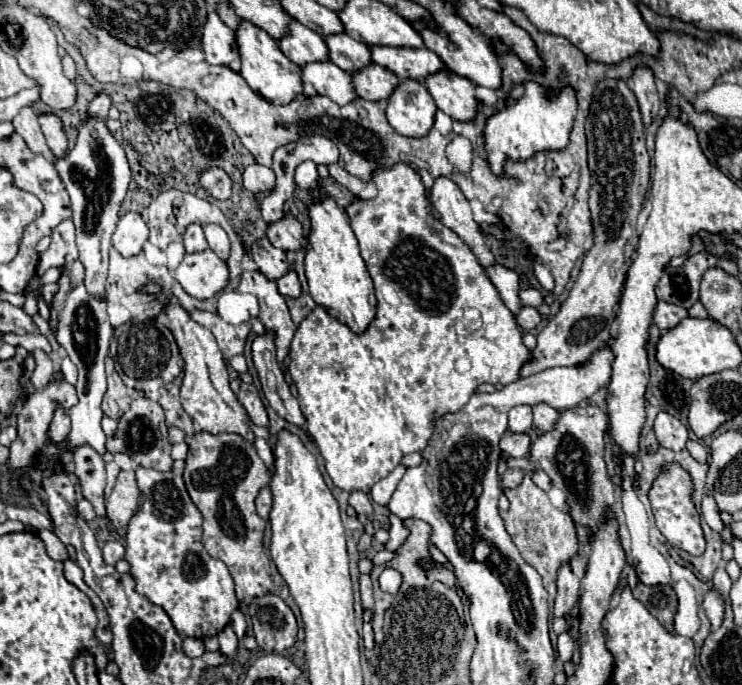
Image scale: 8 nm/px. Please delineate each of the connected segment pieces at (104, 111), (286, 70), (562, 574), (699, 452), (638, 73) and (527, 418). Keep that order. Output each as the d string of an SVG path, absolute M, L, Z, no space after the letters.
M98 94L88 106L88 114L94 114L94 116L106 120L110 106L112 106L112 98L108 94Z
M240 20L238 28L236 28L236 46L238 46L240 58L242 58L240 74L256 94L260 94L262 98L266 98L272 104L286 104L286 102L294 100L298 94L302 94L300 66L290 62L280 52L276 40L270 34L266 34L264 30L258 30L258 26L254 26L252 22Z
M562 564L558 568L556 586L558 586L558 594L554 604L554 616L566 616L580 594L580 578L570 570L568 564Z
M688 440L686 450L690 452L690 456L692 456L694 460L698 460L698 462L702 462L702 464L708 460L708 450L706 450L700 442L696 442L696 440Z
M638 66L634 70L634 74L630 76L628 84L638 98L644 126L650 126L650 122L658 116L658 110L660 110L660 104L662 104L658 90L656 90L652 68L650 66Z
M514 406L508 412L508 428L512 432L526 432L532 428L532 408L530 406Z

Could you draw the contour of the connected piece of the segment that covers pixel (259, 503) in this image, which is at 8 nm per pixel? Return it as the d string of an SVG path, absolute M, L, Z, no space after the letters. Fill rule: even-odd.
M268 486L258 492L258 496L256 496L256 508L258 508L258 514L262 518L268 518L270 508L272 508L272 492L270 492Z

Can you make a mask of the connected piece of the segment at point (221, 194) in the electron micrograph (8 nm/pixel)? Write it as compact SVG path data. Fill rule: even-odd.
M210 166L200 172L200 186L216 200L228 200L232 196L232 180L224 168Z

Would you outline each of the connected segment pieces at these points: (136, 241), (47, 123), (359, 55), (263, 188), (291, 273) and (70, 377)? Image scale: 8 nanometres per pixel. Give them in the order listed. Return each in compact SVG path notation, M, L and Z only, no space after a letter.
M126 212L118 220L112 242L122 256L134 256L142 252L142 244L146 242L146 238L148 238L148 226L142 220L142 216L138 212Z
M42 112L42 114L38 114L38 122L42 126L42 132L46 136L48 148L54 154L54 158L56 160L64 158L68 152L68 138L66 138L64 124L62 124L60 116L56 116L52 112Z
M346 32L324 36L324 42L328 46L328 60L346 72L354 72L370 64L368 46L350 38Z
M252 164L244 170L244 188L254 194L264 194L274 188L274 172L266 166Z
M290 268L282 278L278 278L276 284L278 284L278 292L282 296L292 296L292 298L300 296L300 282L298 282L294 268Z
M66 356L64 360L62 360L62 374L64 374L64 380L66 382L70 382L70 384L74 384L76 380L78 380L78 370L76 370L76 366L70 362L70 358Z

